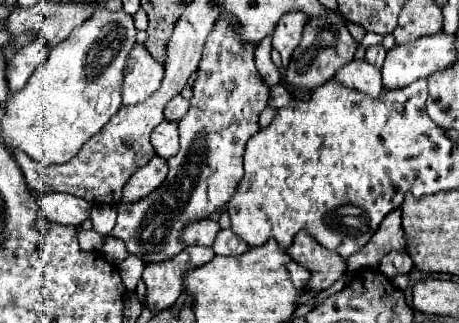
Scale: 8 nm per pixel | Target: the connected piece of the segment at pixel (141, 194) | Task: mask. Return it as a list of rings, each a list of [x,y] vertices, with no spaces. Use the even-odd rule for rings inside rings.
[[[154,156],[144,168],[134,172],[134,176],[130,178],[130,184],[124,186],[120,204],[134,204],[146,198],[150,192],[154,192],[154,188],[158,188],[164,182],[166,174],[168,174],[166,160],[160,156]]]

